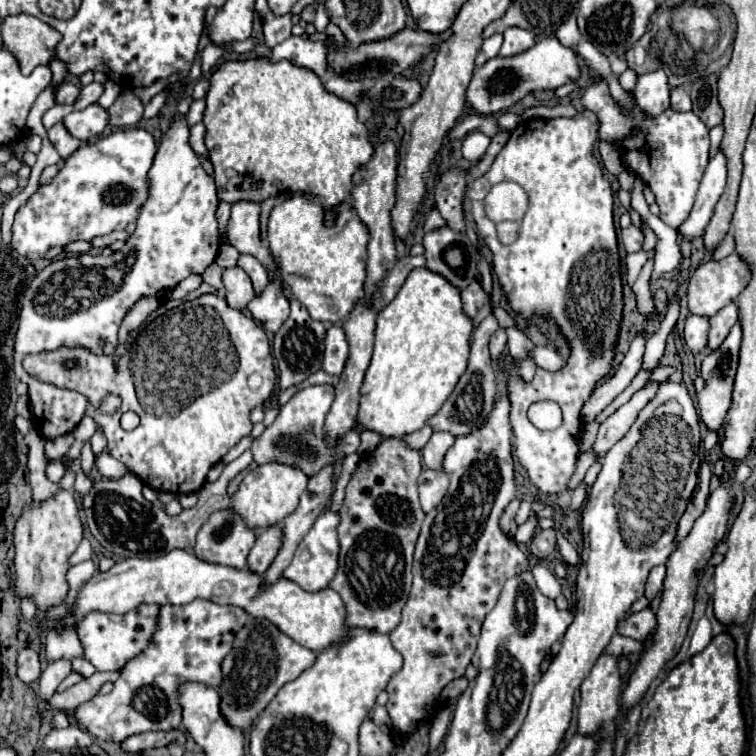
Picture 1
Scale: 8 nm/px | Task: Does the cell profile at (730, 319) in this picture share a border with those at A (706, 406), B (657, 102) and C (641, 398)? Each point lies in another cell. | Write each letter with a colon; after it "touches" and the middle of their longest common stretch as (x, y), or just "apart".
A: touches (725, 337)
B: apart
C: apart

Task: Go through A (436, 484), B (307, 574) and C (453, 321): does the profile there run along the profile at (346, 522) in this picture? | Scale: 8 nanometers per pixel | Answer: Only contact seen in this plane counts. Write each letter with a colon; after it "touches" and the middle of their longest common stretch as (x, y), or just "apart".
A: touches (417, 492)
B: touches (338, 548)
C: touches (391, 437)

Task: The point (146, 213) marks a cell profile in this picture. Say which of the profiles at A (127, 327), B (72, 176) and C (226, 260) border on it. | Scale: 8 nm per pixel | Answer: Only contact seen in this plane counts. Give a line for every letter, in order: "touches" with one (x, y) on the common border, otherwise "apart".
A: touches (131, 308)
B: touches (148, 186)
C: touches (218, 251)

